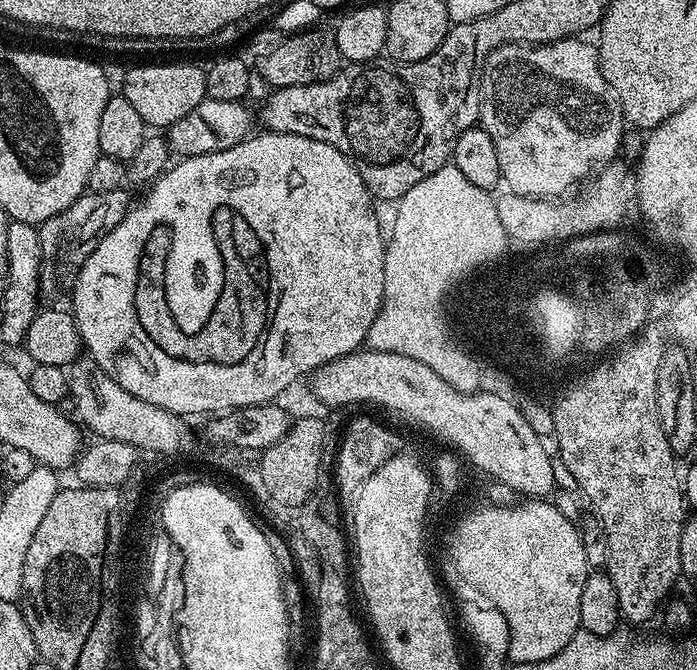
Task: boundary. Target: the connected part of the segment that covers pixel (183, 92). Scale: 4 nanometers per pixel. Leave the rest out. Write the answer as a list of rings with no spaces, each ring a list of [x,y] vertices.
[[[140,64],[124,76],[122,94],[138,114],[142,114],[145,125],[156,130],[167,130],[178,118],[190,114],[198,102],[206,99],[203,67],[196,64]]]

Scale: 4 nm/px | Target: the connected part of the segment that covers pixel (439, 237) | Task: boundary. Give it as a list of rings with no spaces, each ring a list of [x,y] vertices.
[[[449,162],[438,170],[434,170],[434,174],[422,178],[422,182],[418,182],[418,185],[419,188],[413,188],[412,192],[408,193],[400,210],[399,220],[396,223],[396,239],[395,243],[392,244],[391,255],[388,256],[387,262],[388,296],[385,297],[384,315],[380,315],[380,319],[376,321],[376,326],[372,328],[372,340],[367,344],[367,347],[373,352],[389,352],[390,354],[402,354],[406,358],[414,358],[418,362],[422,362],[422,366],[430,366],[430,370],[434,370],[434,374],[438,374],[438,378],[442,378],[450,386],[468,384],[468,394],[471,394],[472,384],[476,384],[476,368],[472,368],[472,364],[468,364],[468,360],[464,360],[464,356],[456,356],[456,352],[452,352],[452,348],[448,348],[448,339],[444,335],[444,324],[441,323],[440,319],[440,296],[444,296],[445,289],[449,288],[449,285],[457,280],[457,277],[464,276],[464,273],[473,268],[473,265],[489,260],[489,257],[497,256],[497,254],[504,256],[508,252],[507,248],[510,247],[510,241],[502,226],[502,218],[498,218],[495,199],[485,189],[472,185],[462,175],[462,170],[456,168],[455,164]]]

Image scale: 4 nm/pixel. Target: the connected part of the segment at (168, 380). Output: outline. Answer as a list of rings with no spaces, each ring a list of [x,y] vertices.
[[[267,130],[261,131],[261,133],[261,136],[256,136],[257,134],[249,135],[247,140],[243,140],[241,144],[230,150],[177,159],[145,191],[149,192],[137,204],[135,201],[129,207],[123,218],[118,222],[118,226],[114,226],[114,230],[110,230],[101,238],[96,249],[85,258],[83,264],[79,265],[74,276],[76,285],[72,288],[70,311],[80,332],[83,351],[98,365],[101,372],[105,372],[111,380],[118,382],[118,386],[122,386],[122,390],[130,390],[130,394],[134,394],[154,406],[162,406],[162,410],[174,412],[177,416],[193,418],[192,416],[200,416],[203,412],[221,414],[231,412],[235,408],[273,403],[272,393],[280,392],[280,388],[283,388],[284,384],[288,384],[288,380],[292,380],[292,376],[296,378],[305,377],[321,368],[323,364],[329,364],[338,358],[349,356],[351,352],[357,351],[356,341],[365,343],[366,333],[364,329],[368,327],[368,321],[372,319],[372,313],[376,310],[376,303],[380,297],[380,240],[377,236],[375,220],[372,218],[372,211],[368,205],[368,198],[364,193],[364,187],[360,184],[360,180],[357,180],[358,170],[354,170],[352,163],[338,150],[334,150],[334,146],[326,146],[326,142],[318,142],[314,138],[302,138],[298,134],[278,134]]]

